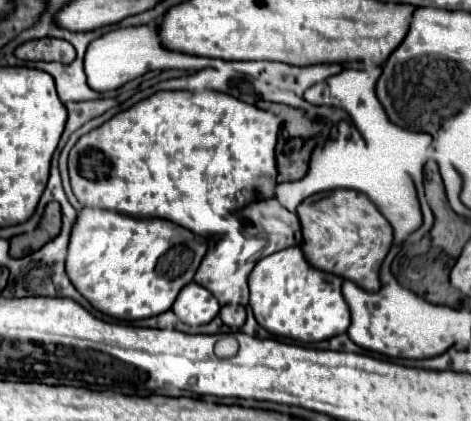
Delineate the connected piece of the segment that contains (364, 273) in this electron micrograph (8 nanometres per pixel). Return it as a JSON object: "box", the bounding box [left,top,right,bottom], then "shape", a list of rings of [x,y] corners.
{"box":[298,189,392,291],"shape":[[[336,189],[312,195],[300,203],[298,217],[304,235],[302,251],[312,267],[354,281],[366,291],[380,289],[378,273],[392,245],[392,227],[364,193]]]}

